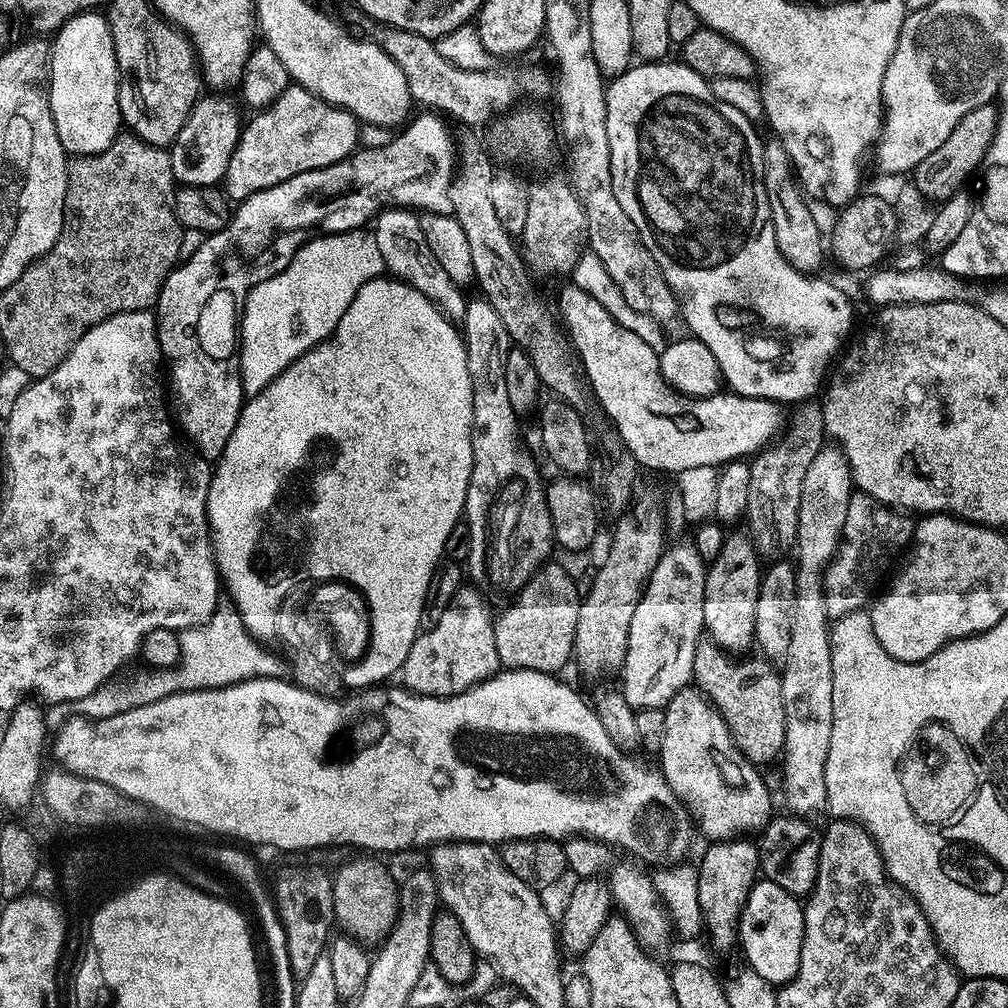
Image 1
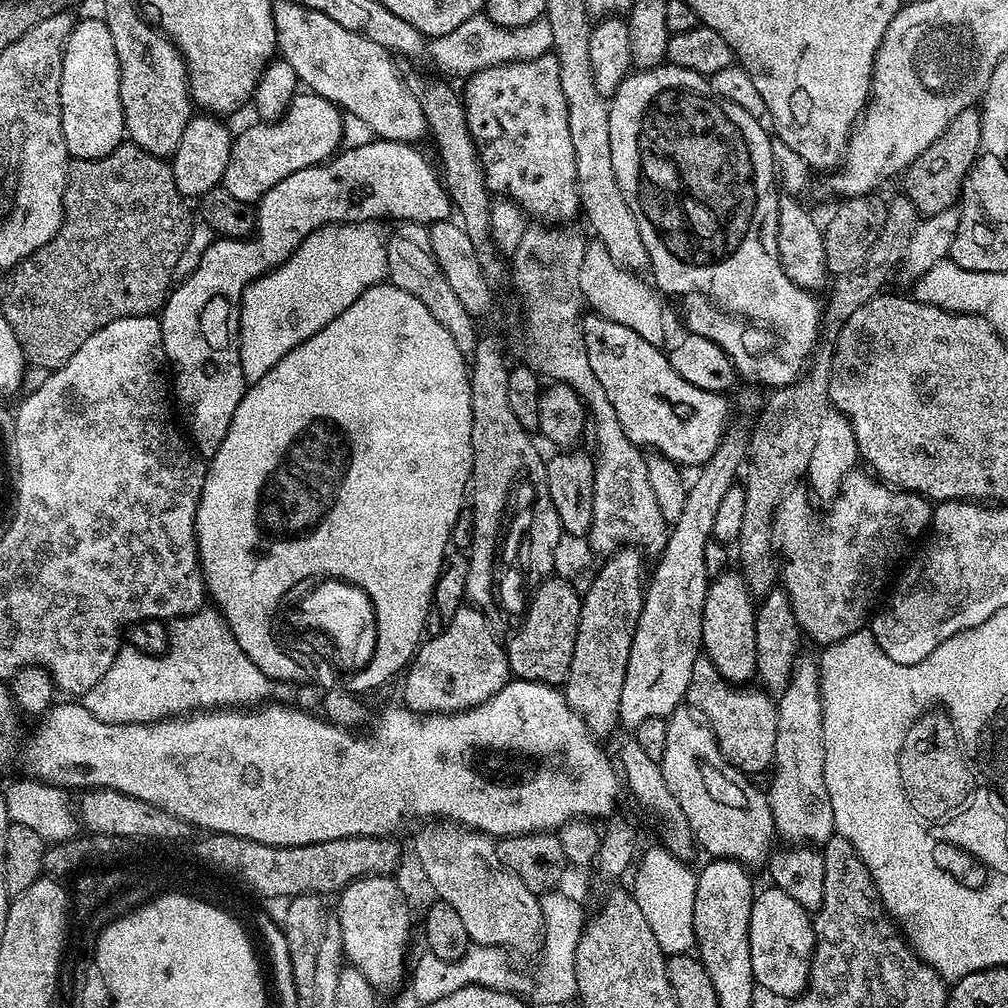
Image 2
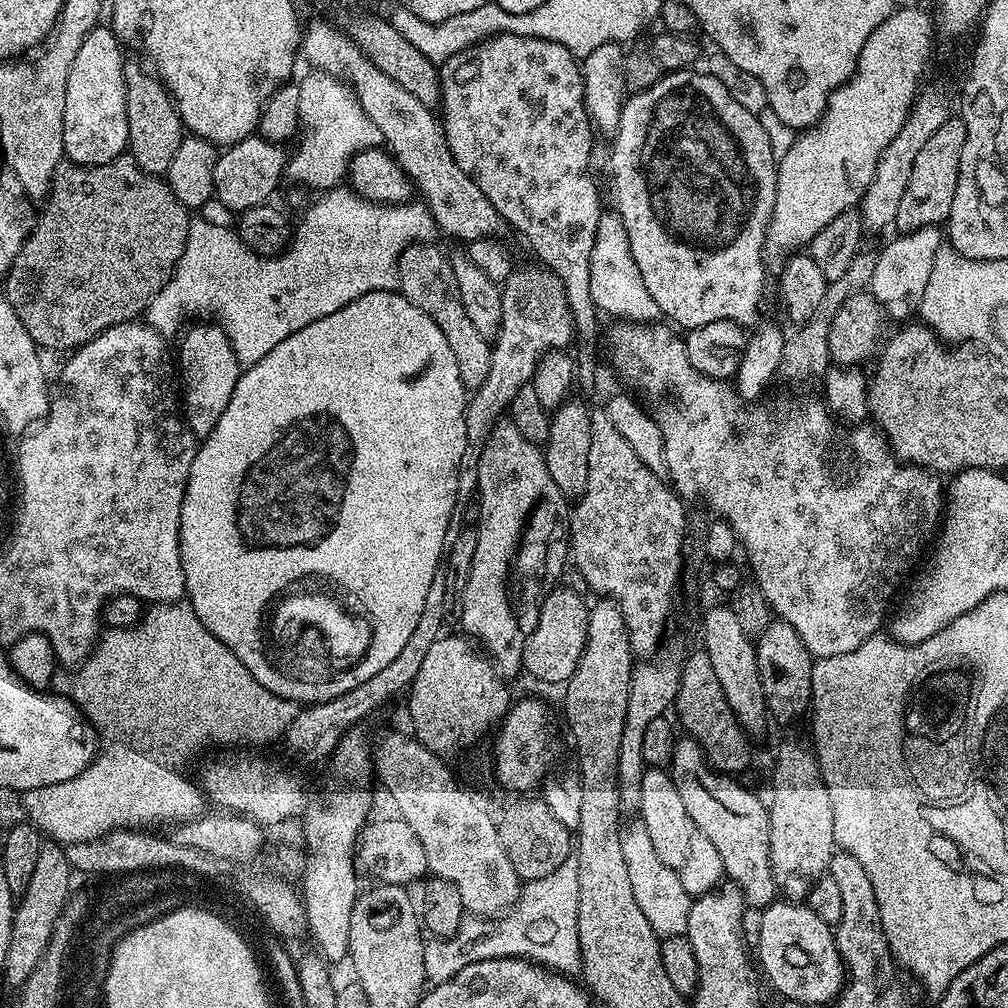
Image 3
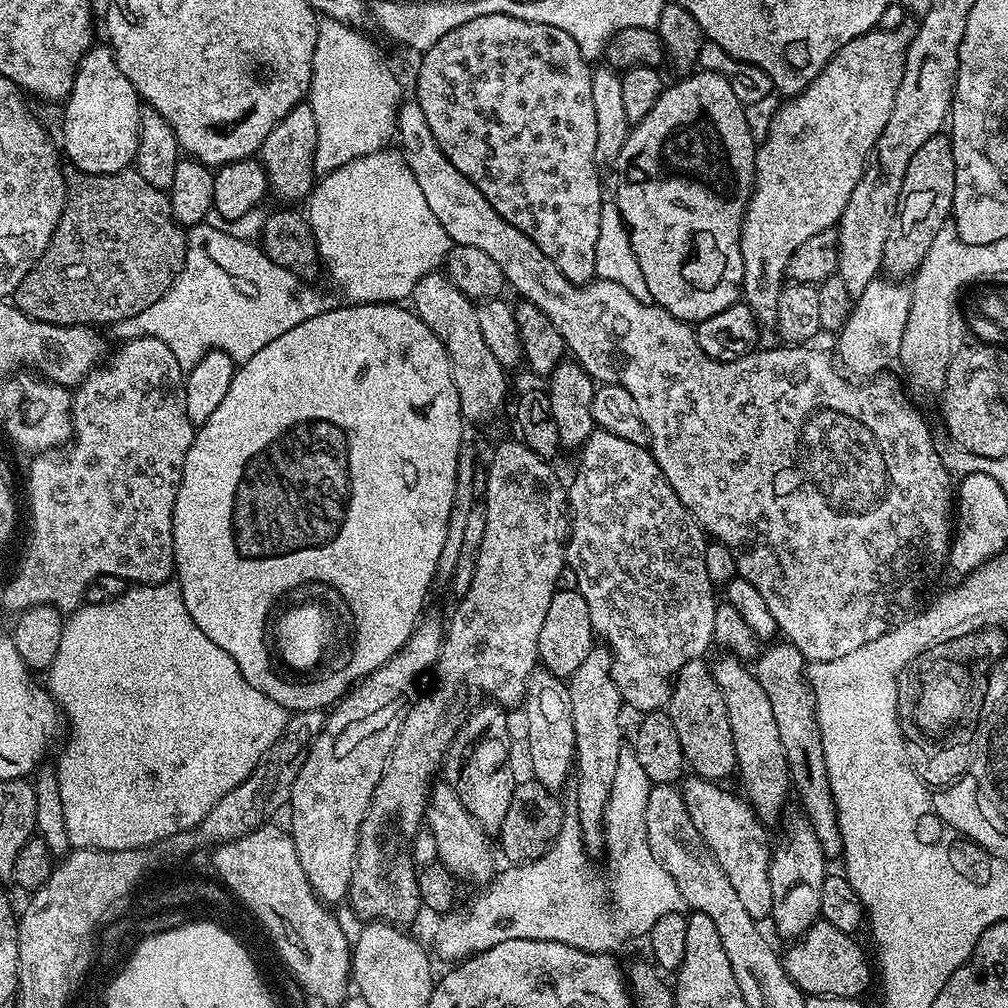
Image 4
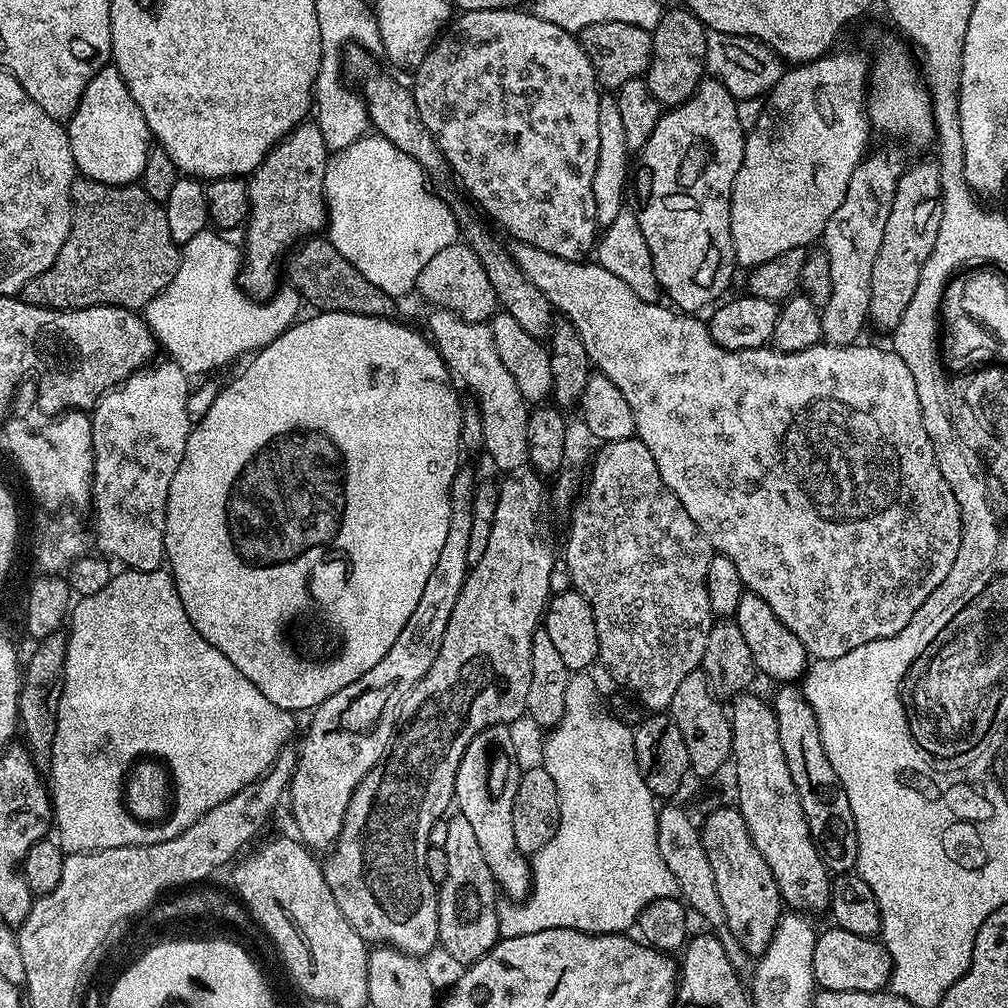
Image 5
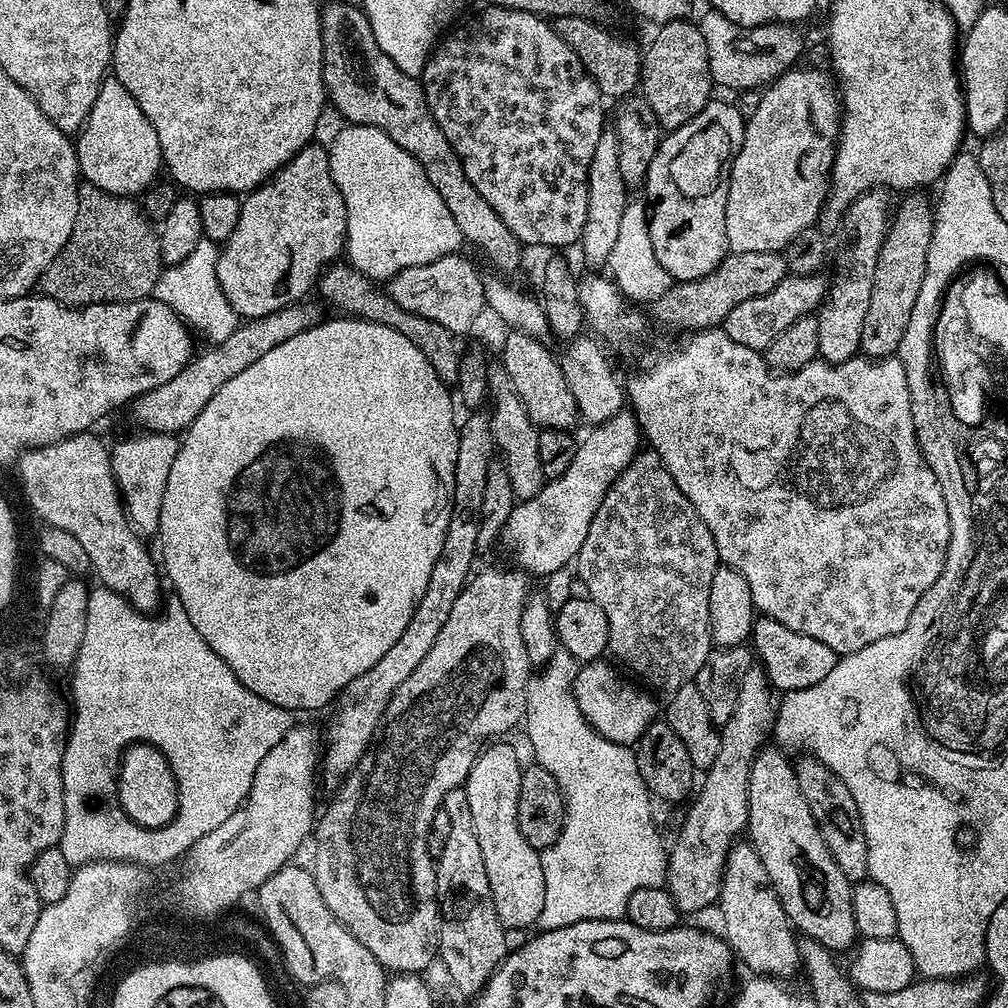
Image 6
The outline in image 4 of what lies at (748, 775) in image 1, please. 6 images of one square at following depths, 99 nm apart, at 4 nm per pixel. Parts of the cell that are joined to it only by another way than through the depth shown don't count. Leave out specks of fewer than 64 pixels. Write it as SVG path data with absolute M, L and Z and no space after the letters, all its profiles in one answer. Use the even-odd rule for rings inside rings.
M685 779L682 784L686 810L690 810L690 822L698 826L698 834L702 834L714 858L722 866L722 870L726 870L726 878L730 878L730 886L734 886L746 914L757 918L771 917L772 895L768 873L770 844L764 841L769 829L760 821L743 795L735 796L734 793L727 792L715 780L691 779Z

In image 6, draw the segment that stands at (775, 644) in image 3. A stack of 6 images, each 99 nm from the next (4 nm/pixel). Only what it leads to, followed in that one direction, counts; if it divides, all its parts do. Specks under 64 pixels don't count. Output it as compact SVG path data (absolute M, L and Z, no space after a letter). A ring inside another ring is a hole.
M805 755L805 760L795 761L794 767L798 786L802 786L802 798L810 805L810 814L814 814L814 822L834 858L838 862L838 870L846 874L849 882L869 879L868 863L870 850L866 846L866 834L862 831L862 818L858 814L858 806L854 806L854 794L846 790L846 782L830 770L815 756Z

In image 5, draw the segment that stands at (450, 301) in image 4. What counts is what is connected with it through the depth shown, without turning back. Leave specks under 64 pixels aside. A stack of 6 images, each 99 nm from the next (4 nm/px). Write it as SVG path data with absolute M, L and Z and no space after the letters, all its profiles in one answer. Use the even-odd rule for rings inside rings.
M436 308L428 316L426 330L449 373L472 391L469 392L471 399L476 401L481 412L485 435L483 451L498 467L505 468L505 473L511 474L523 469L528 464L526 426L530 404L518 390L518 382L510 378L510 370L502 366L502 358L498 358L498 346L494 346L491 323L470 322L450 310Z

